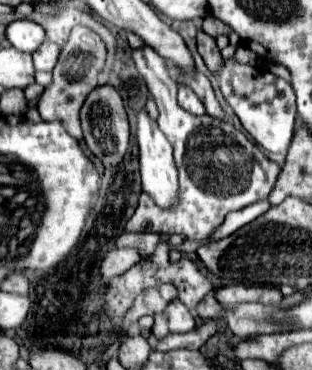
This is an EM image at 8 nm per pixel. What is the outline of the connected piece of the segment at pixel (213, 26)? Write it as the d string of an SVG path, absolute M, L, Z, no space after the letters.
M206 16L206 18L204 18L202 30L210 36L214 36L214 38L216 38L218 34L230 34L230 32L232 32L228 24L216 20L214 16Z

